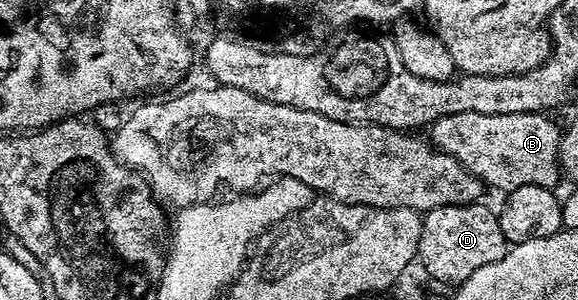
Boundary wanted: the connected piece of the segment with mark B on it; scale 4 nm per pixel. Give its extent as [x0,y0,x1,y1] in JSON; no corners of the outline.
[428,112,560,192]

